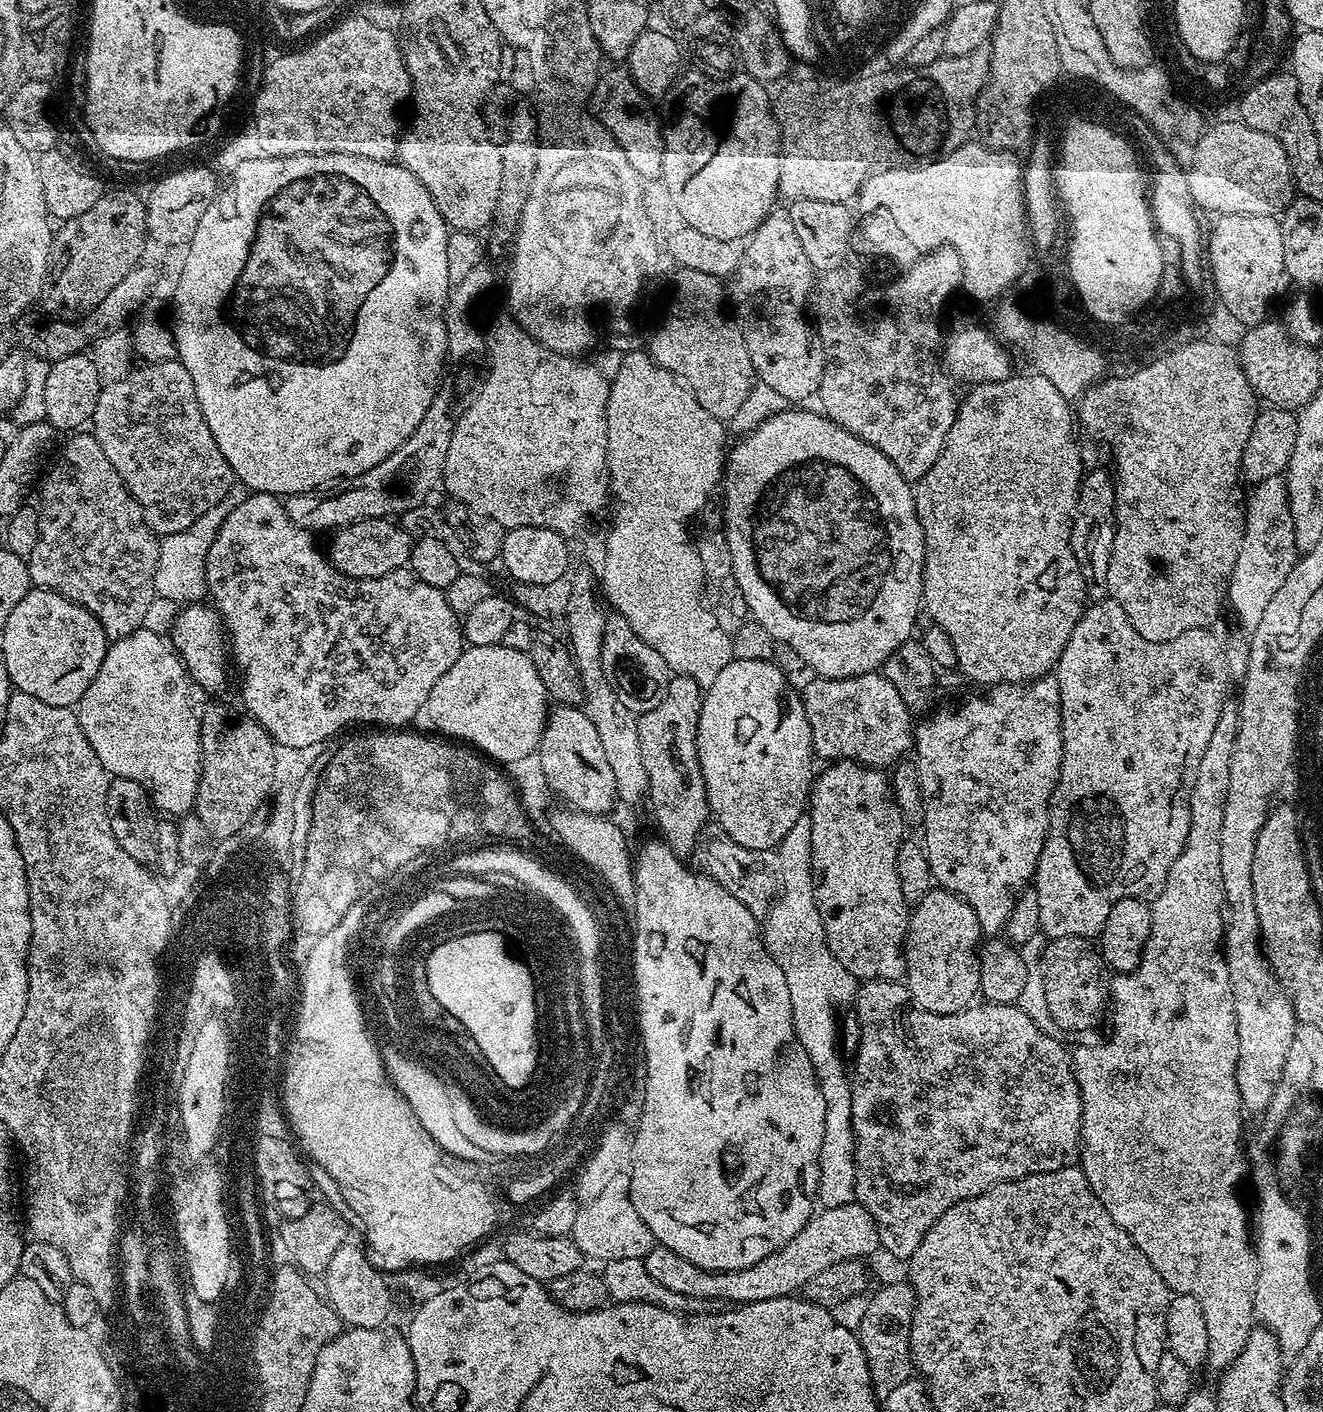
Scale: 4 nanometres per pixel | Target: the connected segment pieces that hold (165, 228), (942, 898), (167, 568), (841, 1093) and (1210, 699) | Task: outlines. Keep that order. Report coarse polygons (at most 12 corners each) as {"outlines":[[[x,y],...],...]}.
{"outlines":[[[209,166],[176,170],[145,204],[149,241],[185,247],[219,191]],[[936,886],[911,909],[909,997],[954,1014],[980,992],[982,933]],[[233,483],[226,503],[161,539],[157,596],[205,599],[206,556],[228,509],[249,495]],[[810,818],[774,851],[762,920],[822,1098],[820,1208],[856,1198],[852,1085],[836,1004],[856,977],[824,942]],[[1089,603],[1034,877],[1099,937],[1182,854],[1224,644]]]}

